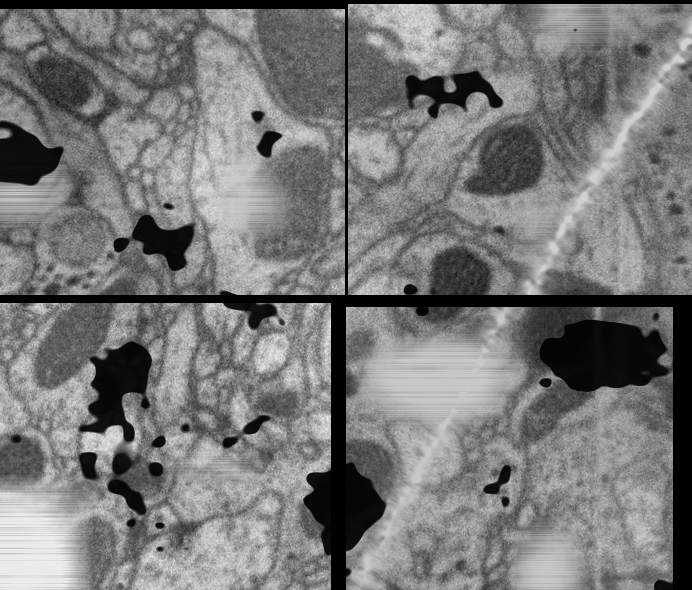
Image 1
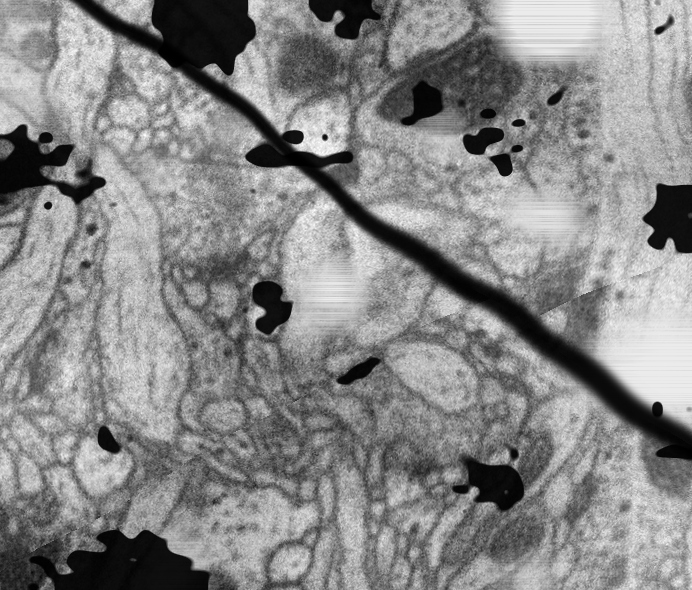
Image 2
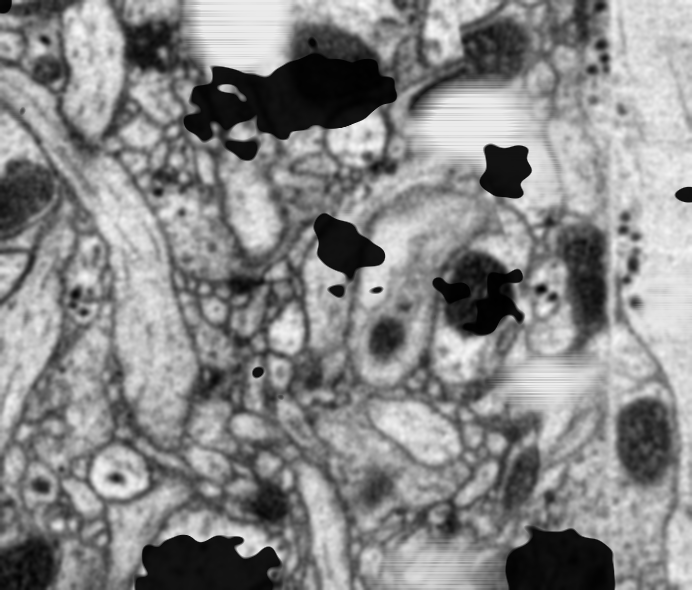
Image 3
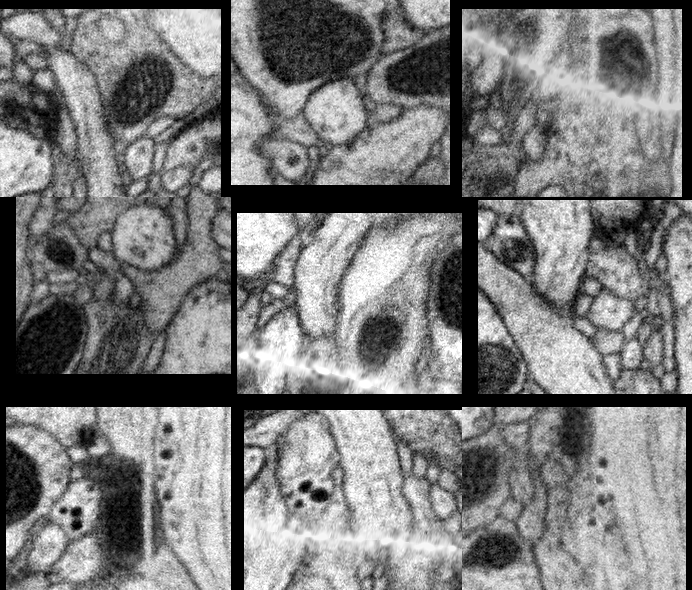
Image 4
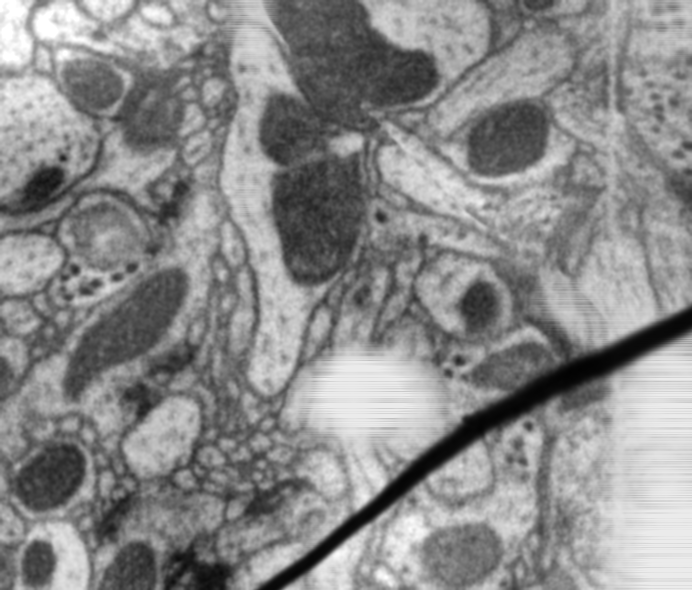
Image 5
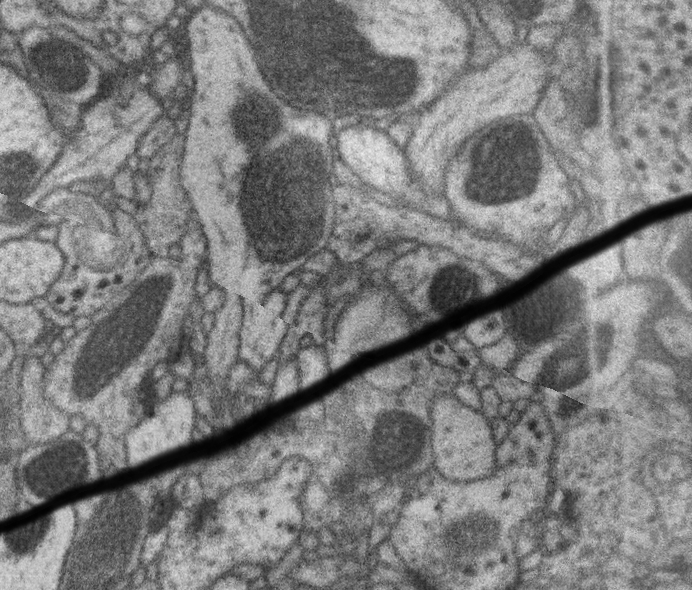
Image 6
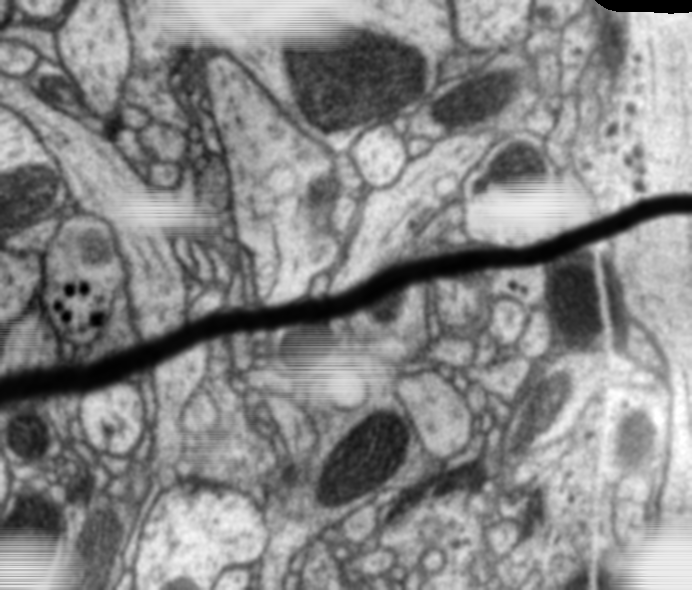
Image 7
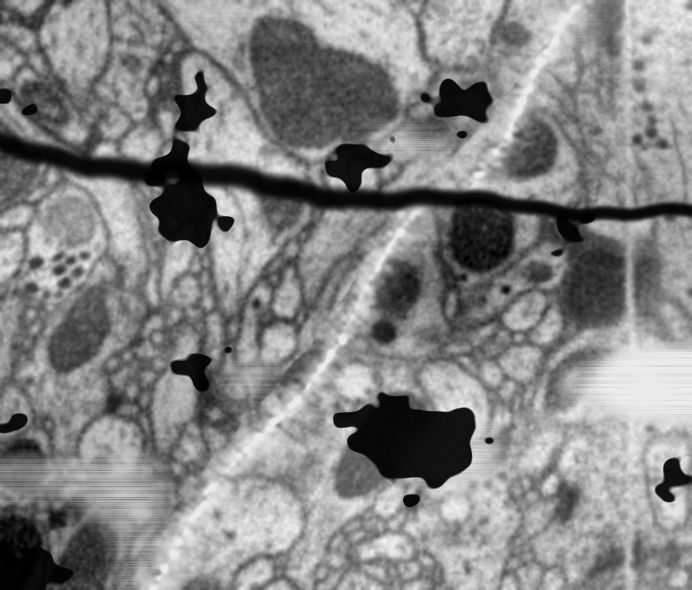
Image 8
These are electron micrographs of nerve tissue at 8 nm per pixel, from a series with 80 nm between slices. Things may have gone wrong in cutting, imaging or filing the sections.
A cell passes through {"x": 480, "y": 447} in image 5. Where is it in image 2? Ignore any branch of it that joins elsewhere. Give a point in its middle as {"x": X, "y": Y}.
{"x": 445, "y": 376}

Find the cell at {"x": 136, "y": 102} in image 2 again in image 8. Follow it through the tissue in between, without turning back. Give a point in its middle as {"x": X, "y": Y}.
{"x": 143, "y": 144}

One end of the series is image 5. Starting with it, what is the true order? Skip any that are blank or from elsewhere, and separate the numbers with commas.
5, 6, 1, 8, 7, 4, 3, 2

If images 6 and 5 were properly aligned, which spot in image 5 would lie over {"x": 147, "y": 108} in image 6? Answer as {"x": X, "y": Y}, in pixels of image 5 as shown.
{"x": 183, "y": 123}

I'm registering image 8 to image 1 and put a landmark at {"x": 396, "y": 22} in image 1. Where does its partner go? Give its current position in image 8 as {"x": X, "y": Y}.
{"x": 383, "y": 48}

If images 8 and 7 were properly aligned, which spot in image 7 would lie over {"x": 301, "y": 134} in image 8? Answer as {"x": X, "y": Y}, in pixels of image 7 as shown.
{"x": 336, "y": 120}

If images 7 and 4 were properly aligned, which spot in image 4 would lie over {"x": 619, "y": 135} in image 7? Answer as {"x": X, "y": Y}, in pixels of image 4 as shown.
{"x": 594, "y": 512}

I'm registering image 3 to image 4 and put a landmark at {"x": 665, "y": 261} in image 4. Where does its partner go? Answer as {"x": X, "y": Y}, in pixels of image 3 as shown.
{"x": 200, "y": 80}

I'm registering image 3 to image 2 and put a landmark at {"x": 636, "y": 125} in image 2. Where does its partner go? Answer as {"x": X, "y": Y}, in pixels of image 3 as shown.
{"x": 643, "y": 90}

